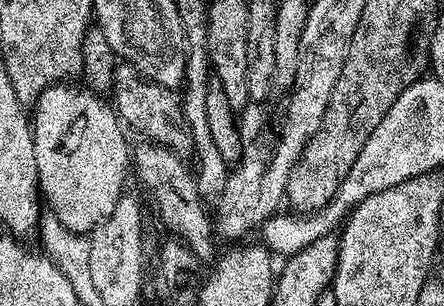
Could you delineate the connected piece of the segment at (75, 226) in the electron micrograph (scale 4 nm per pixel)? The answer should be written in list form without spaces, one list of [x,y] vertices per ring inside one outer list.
[[[72,82],[51,84],[36,99],[36,113],[31,113],[30,123],[34,138],[34,162],[38,162],[40,194],[47,211],[53,212],[62,226],[88,234],[103,220],[110,218],[110,214],[114,214],[114,206],[118,206],[121,196],[125,195],[124,179],[130,176],[130,143],[124,137],[125,129],[115,107],[91,88],[75,88],[74,85]]]

